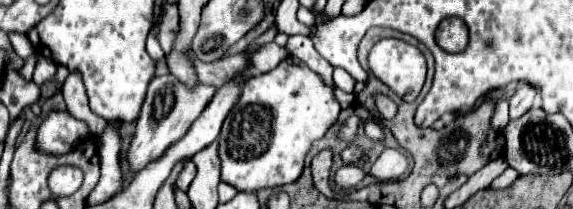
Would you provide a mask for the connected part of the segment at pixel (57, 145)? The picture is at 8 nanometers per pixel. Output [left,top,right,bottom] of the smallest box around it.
[37,109,89,155]

